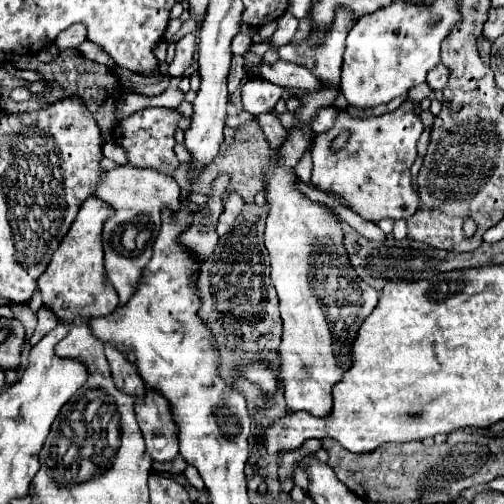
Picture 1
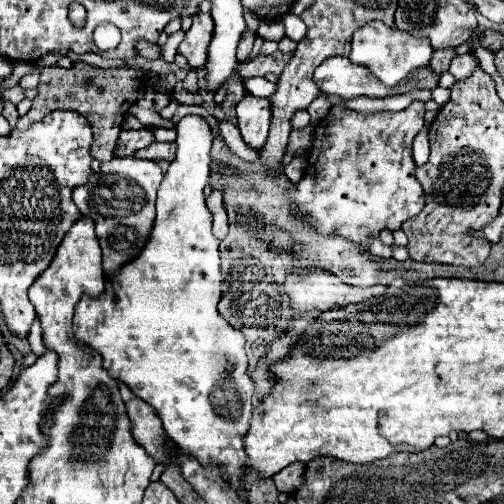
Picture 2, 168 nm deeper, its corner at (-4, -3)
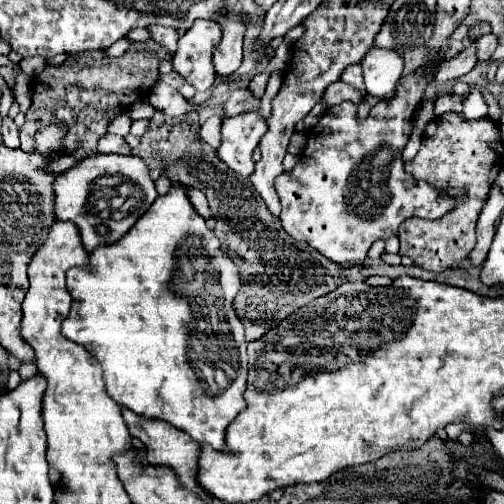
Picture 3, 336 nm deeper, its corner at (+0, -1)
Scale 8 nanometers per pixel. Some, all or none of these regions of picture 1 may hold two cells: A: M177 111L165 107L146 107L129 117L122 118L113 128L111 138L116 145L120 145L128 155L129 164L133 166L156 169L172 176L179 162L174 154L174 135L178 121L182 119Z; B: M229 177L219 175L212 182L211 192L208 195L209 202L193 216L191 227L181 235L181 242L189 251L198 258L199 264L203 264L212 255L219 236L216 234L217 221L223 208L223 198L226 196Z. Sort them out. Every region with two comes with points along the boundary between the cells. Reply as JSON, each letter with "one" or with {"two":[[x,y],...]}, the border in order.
{"A":"one","B":"one"}

